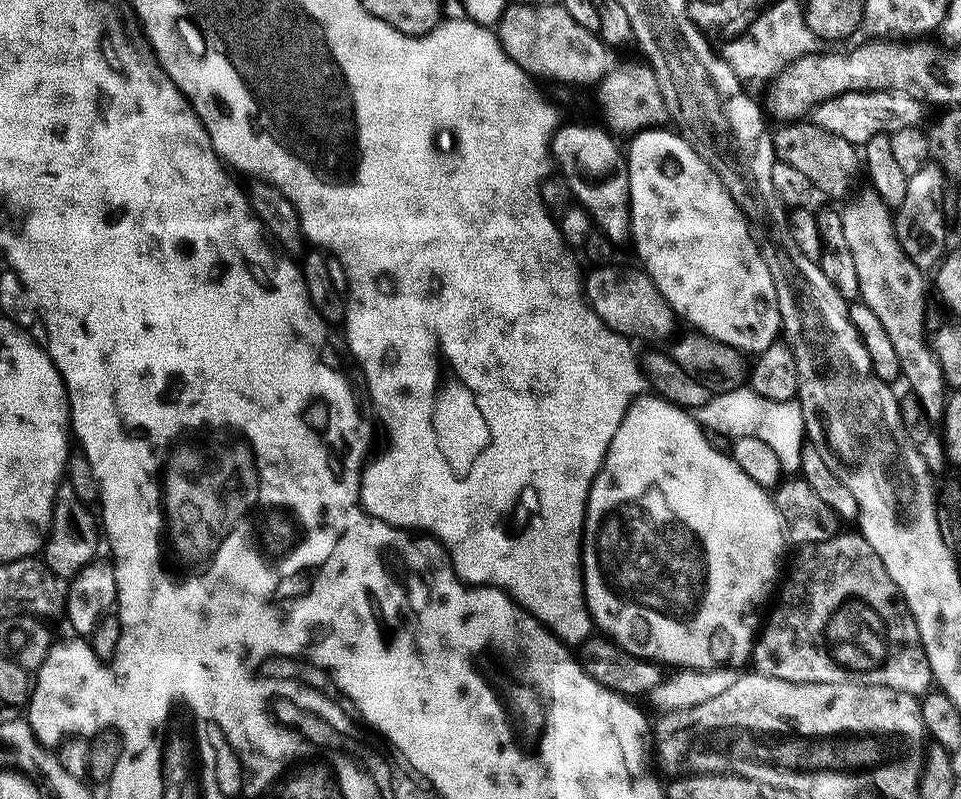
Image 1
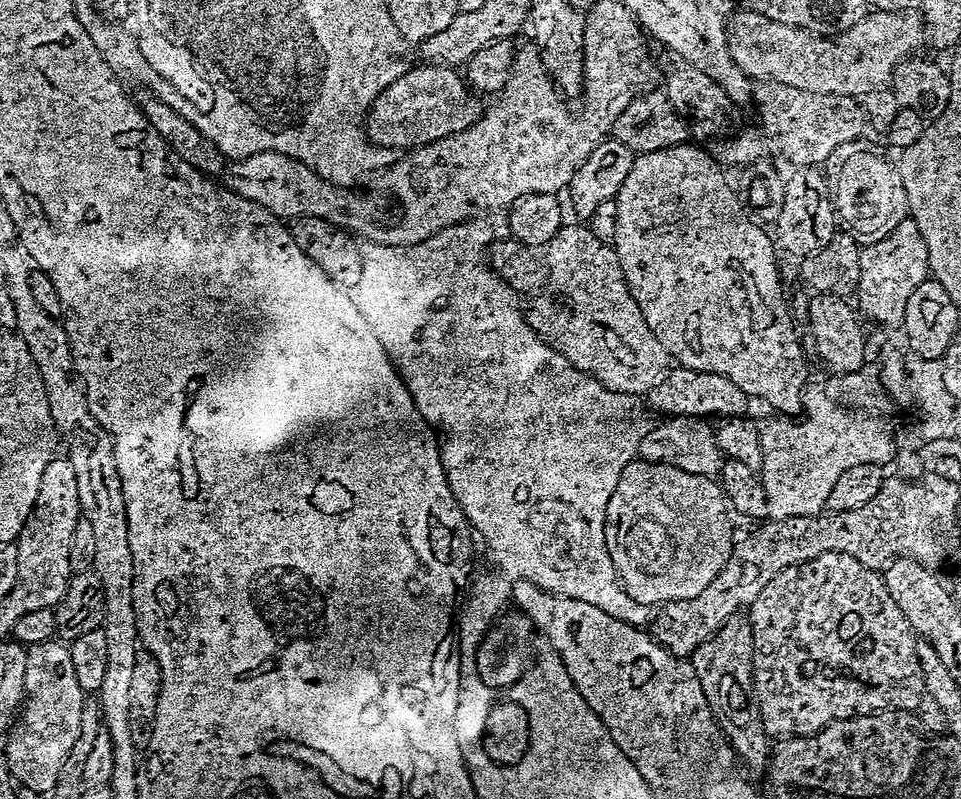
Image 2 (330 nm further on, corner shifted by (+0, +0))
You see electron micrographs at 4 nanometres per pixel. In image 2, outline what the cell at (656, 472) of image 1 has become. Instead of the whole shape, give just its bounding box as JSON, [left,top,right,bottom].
[604,459,726,606]

